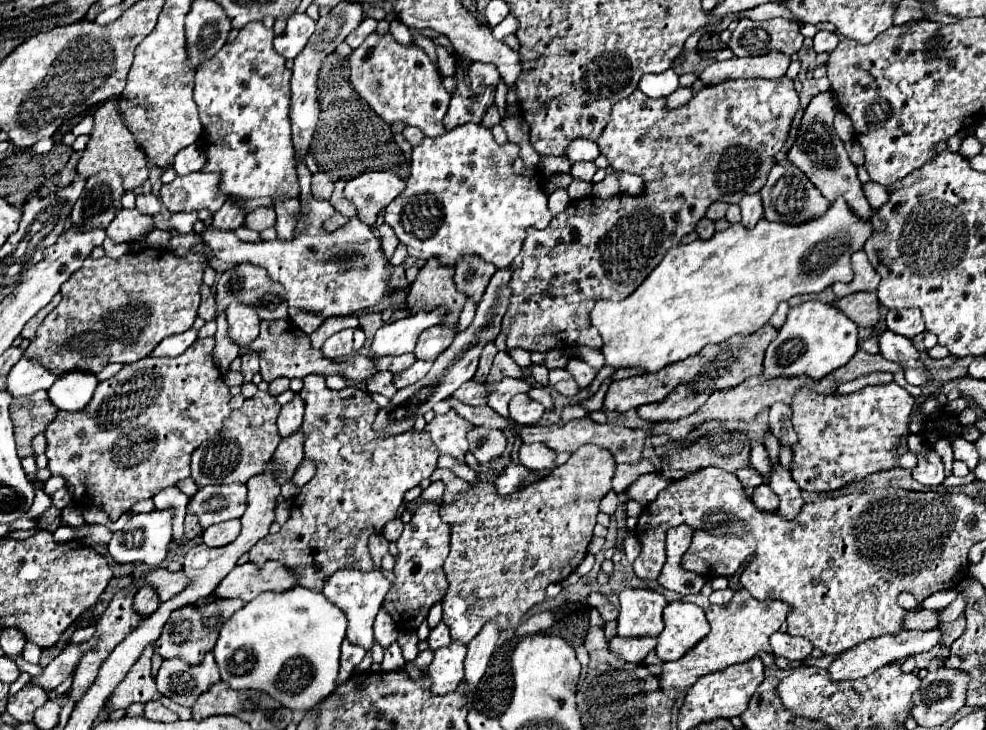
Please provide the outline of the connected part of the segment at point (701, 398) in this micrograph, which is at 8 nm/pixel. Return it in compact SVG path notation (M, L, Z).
M682 384L676 390L672 390L666 400L640 406L638 414L648 422L676 422L696 412L708 400L708 396L710 392L698 394Z

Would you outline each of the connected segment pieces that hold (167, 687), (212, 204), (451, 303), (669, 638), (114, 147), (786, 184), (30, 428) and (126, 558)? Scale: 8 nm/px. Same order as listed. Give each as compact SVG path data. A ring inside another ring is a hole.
M208 652L204 656L204 662L198 666L190 666L180 658L164 660L156 676L156 686L172 702L182 706L194 706L198 696L204 694L218 680L218 664L214 656Z
M196 172L176 178L162 186L160 200L170 212L194 212L208 208L216 214L228 198L220 192L220 178L222 174L218 172Z
M430 258L408 288L408 310L414 314L446 306L450 308L450 316L446 316L444 326L456 326L466 296L456 290L452 276L454 266L444 266L436 258Z
M670 602L664 608L664 624L666 626L658 636L656 648L656 654L662 662L682 658L710 632L704 610L690 602Z
M110 98L108 102L104 102L96 112L94 112L94 128L90 132L90 140L86 150L82 152L82 158L78 162L78 174L90 178L96 172L102 170L118 170L124 178L124 188L126 190L134 190L136 186L140 186L146 178L148 178L148 164L146 164L146 154L140 150L140 146L134 142L134 136L130 134L130 130L126 130L126 126L120 120L120 114L114 106L114 98Z
M774 164L766 186L760 190L760 196L764 202L764 218L786 224L800 224L804 220L818 218L818 214L826 212L830 206L830 202L818 192L818 188L804 176L804 172L800 168L794 168L792 164L788 166Z
M38 390L30 396L16 398L10 404L10 418L14 422L14 436L18 444L18 456L34 456L32 440L36 434L44 432L46 426L56 418L58 408L50 402L48 392Z
M154 510L148 514L136 514L128 520L124 530L116 532L108 544L110 556L116 562L144 562L150 568L156 568L168 556L168 544L172 542L172 510Z

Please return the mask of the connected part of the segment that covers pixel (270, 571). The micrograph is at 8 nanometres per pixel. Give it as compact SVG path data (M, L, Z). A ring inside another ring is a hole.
M248 562L248 564L236 566L220 582L220 586L214 590L214 596L218 596L218 598L240 598L244 602L250 602L262 592L286 592L286 590L292 590L296 586L298 586L298 576L290 568L286 568L282 562L266 562L266 566L262 566L262 568L256 568L254 564Z

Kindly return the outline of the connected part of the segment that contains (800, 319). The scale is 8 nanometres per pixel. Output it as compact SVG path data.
M808 300L790 308L784 326L778 330L776 340L768 346L764 358L764 376L810 376L824 378L836 368L848 364L858 350L858 326L836 306Z

